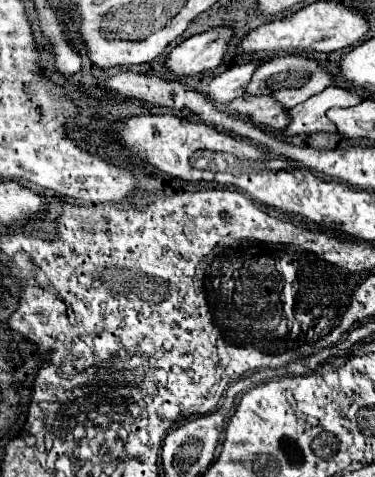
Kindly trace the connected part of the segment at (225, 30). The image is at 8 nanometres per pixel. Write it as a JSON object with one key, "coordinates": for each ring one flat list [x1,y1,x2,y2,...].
{"coordinates":[[229,27,207,29,177,45,169,53,165,65,179,77,199,75,207,69,213,69,225,63,227,47,231,41,233,41,233,29]]}

